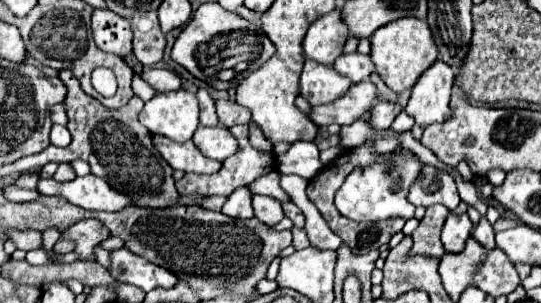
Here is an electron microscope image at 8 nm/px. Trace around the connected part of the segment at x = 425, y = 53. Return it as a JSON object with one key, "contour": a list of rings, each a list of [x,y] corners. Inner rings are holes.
{"contour":[[[419,18],[395,20],[379,28],[379,32],[373,32],[369,42],[371,42],[371,60],[375,64],[375,70],[393,92],[403,92],[411,88],[417,82],[417,78],[437,60],[437,44],[427,26],[427,20]]]}

